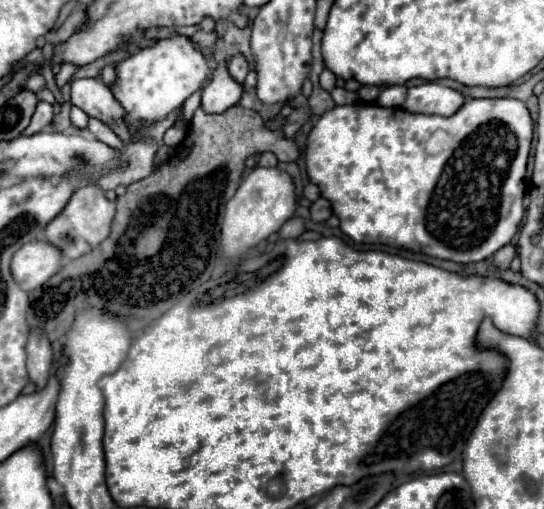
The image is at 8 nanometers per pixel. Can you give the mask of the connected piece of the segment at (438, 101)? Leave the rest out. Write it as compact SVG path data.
M439 82L419 84L407 90L407 98L401 108L413 114L439 114L453 116L465 102L465 96Z

